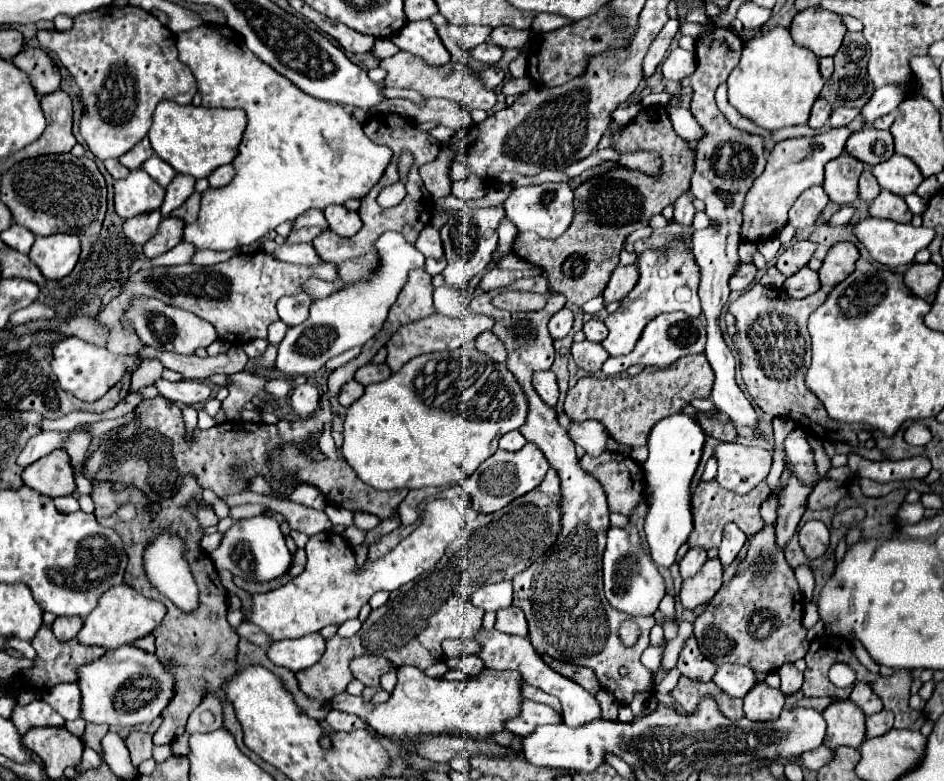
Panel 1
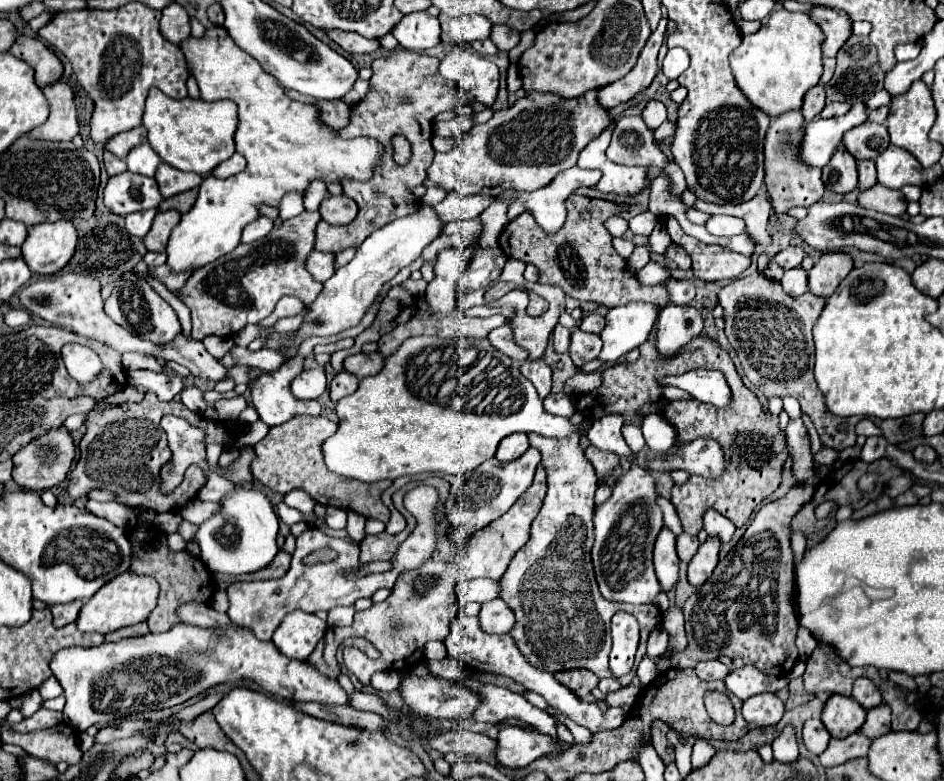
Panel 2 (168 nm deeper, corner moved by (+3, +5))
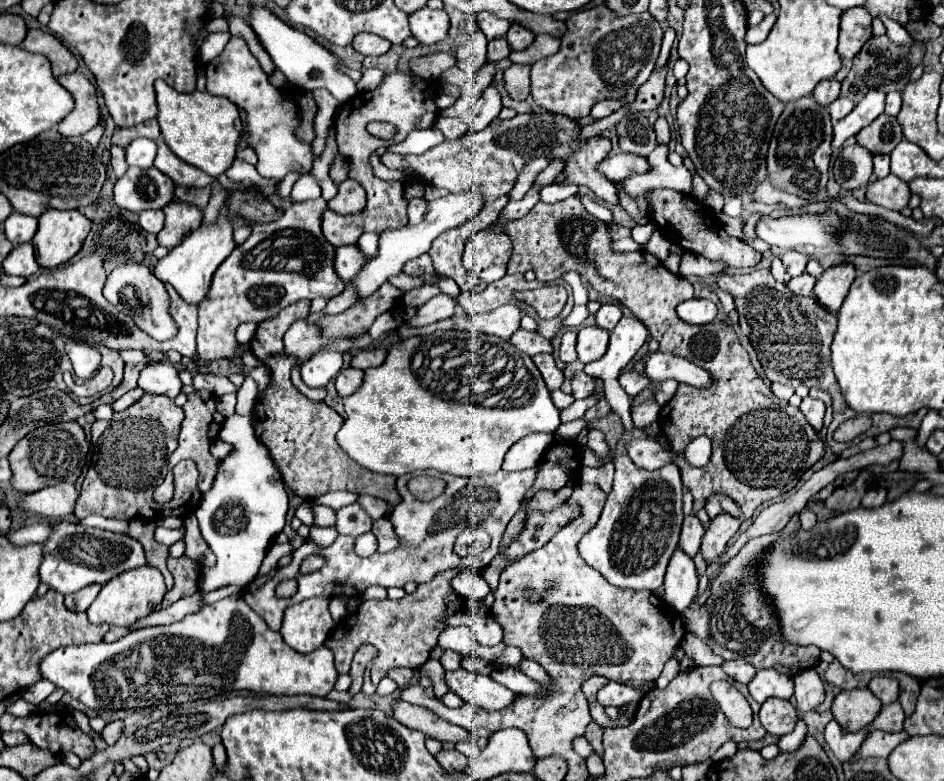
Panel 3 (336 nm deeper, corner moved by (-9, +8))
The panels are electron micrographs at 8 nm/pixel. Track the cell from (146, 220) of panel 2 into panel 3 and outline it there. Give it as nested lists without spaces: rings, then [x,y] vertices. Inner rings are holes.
[[[146,210],[140,214],[140,226],[150,232],[150,234],[158,234],[164,226],[164,212],[162,210]]]

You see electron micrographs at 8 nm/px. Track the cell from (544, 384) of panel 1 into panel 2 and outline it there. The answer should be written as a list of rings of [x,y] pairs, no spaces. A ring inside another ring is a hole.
[[[538,359],[538,361],[524,361],[520,365],[520,371],[522,371],[522,375],[526,379],[530,379],[534,383],[540,399],[544,399],[550,393],[550,389],[552,389],[552,369],[542,359]]]

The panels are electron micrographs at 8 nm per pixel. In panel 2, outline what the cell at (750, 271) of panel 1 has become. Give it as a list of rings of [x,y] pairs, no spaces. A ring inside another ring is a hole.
[[[666,217],[666,229],[672,237],[672,241],[690,255],[692,259],[692,271],[694,277],[702,281],[722,281],[722,279],[734,279],[740,273],[744,273],[750,265],[750,257],[730,251],[722,245],[706,245],[690,235],[686,235],[680,227],[680,223],[674,217]]]

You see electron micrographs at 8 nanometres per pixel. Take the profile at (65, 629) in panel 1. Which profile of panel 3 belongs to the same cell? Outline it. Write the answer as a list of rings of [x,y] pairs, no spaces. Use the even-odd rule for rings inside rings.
[[[92,584],[88,588],[82,588],[76,594],[68,594],[66,596],[66,608],[70,612],[86,612],[90,608],[90,604],[96,600],[100,588],[102,588],[100,584]]]

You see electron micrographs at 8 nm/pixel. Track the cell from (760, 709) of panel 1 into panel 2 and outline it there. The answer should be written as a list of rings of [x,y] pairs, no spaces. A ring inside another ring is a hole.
[[[760,693],[744,701],[742,715],[750,727],[774,727],[784,715],[784,703],[770,693]]]

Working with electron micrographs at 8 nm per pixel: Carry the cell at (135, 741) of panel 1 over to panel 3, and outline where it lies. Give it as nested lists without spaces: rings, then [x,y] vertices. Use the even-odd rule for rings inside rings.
[[[122,720],[108,722],[108,724],[104,726],[104,730],[102,730],[102,736],[104,736],[104,740],[106,740],[108,746],[114,744],[114,742],[120,738],[120,734],[122,734]]]

